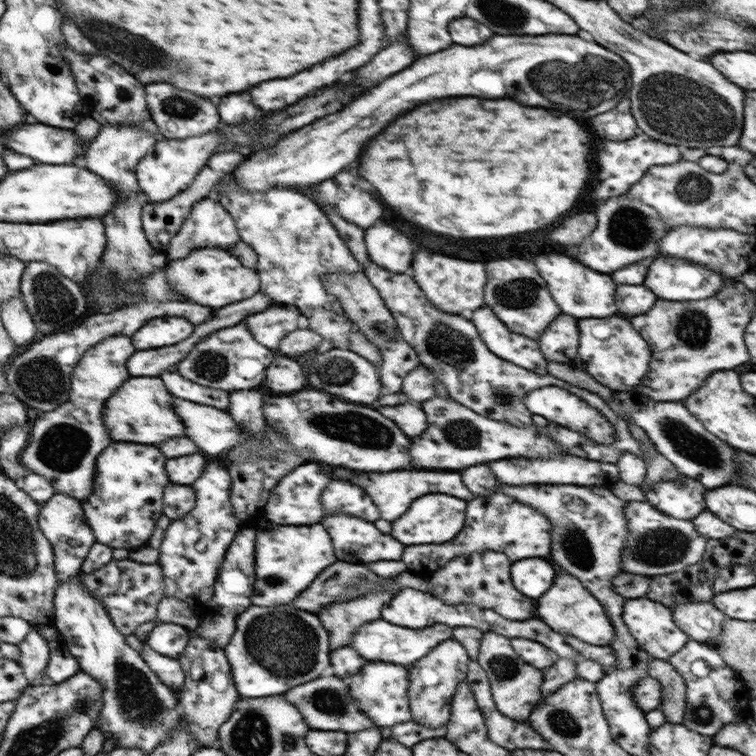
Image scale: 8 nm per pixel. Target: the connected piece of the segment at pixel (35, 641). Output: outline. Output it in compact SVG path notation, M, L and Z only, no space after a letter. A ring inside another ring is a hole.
M33 628L17 646L20 648L20 659L17 663L24 669L29 684L43 682L46 673L44 669L50 656L47 640L40 635L38 628Z

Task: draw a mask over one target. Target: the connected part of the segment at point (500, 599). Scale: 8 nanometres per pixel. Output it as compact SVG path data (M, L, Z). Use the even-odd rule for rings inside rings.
M488 549L484 552L472 552L470 556L456 556L430 578L434 586L432 595L436 595L448 605L470 602L480 608L492 608L504 618L514 621L532 619L534 602L512 586L512 580L510 580L512 563L503 552L490 552Z

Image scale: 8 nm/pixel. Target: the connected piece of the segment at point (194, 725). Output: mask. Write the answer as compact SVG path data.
M189 630L188 646L177 659L185 670L185 686L180 694L180 709L185 720L188 720L190 732L200 741L200 746L215 746L220 738L221 726L236 710L236 704L241 696L234 686L233 672L230 672L228 656L222 652L220 646L214 644L206 636L200 635L198 630Z

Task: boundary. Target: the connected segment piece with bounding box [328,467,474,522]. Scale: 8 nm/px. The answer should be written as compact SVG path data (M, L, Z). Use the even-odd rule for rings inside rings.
M334 467L328 468L328 472L332 472L331 478L350 480L350 482L366 488L366 492L372 496L374 504L380 508L382 518L388 522L398 520L416 498L430 494L430 492L440 492L440 488L442 488L442 492L446 492L450 496L458 496L462 500L474 498L468 492L468 488L464 486L460 474L456 474L456 472L442 472L442 474L440 472L422 472L422 470L420 472L408 472L408 470L402 470L402 472L396 472L396 470L394 472L352 472L346 468L336 468L336 470L332 470L332 468Z

